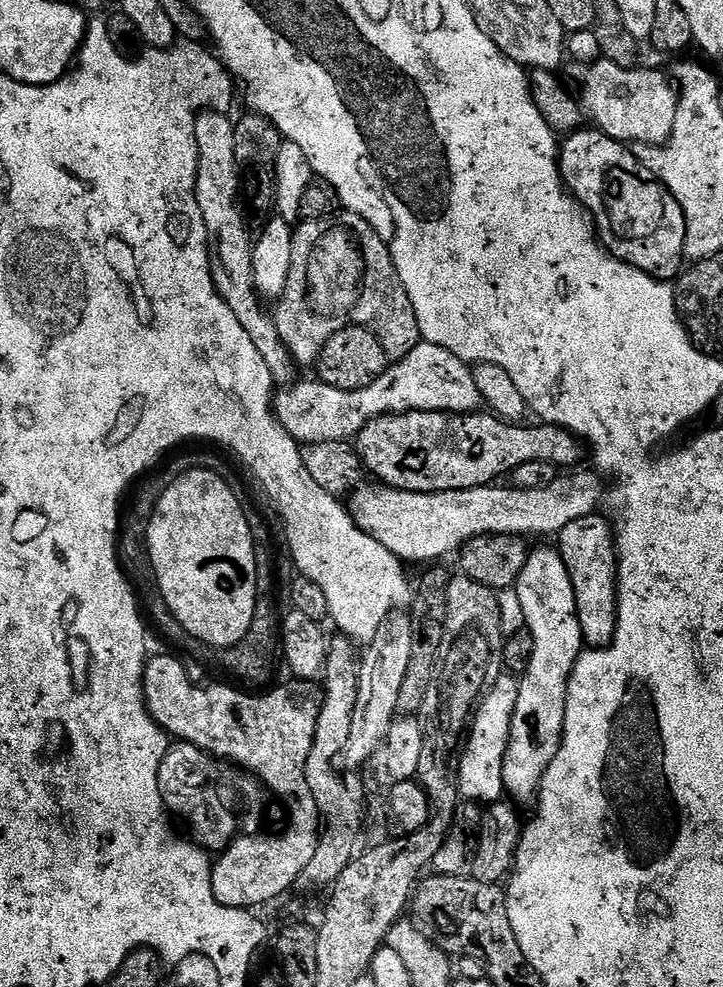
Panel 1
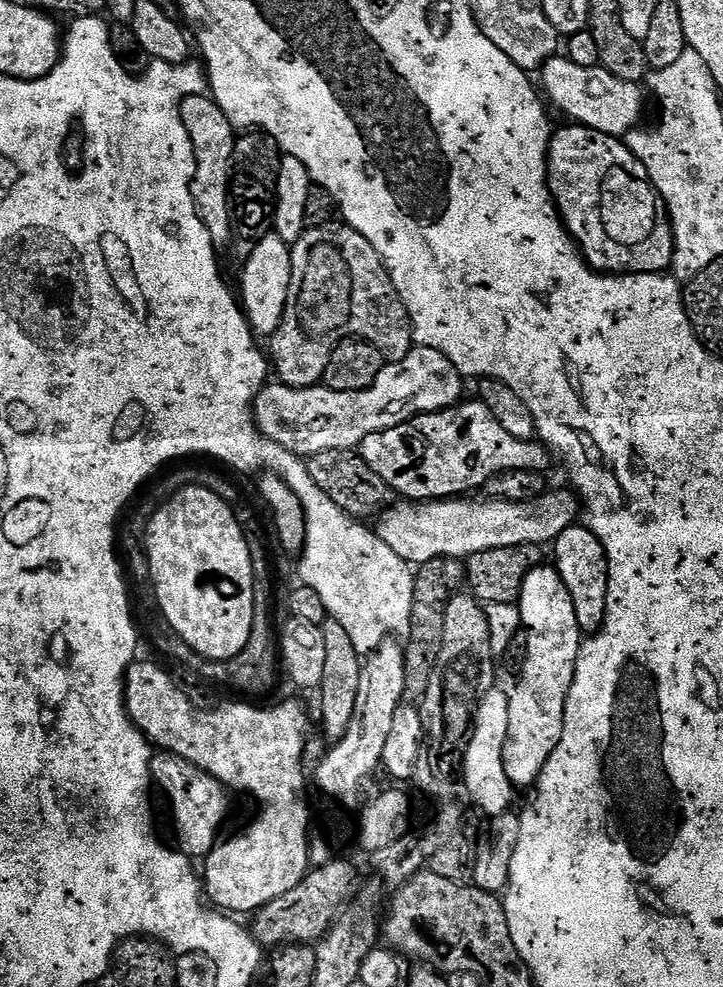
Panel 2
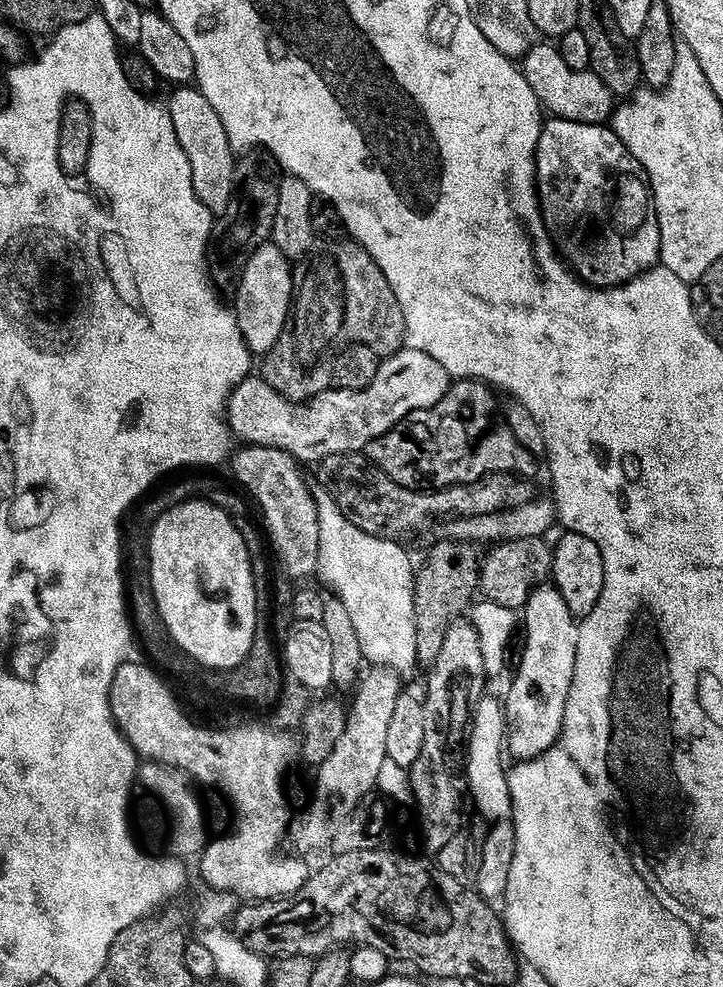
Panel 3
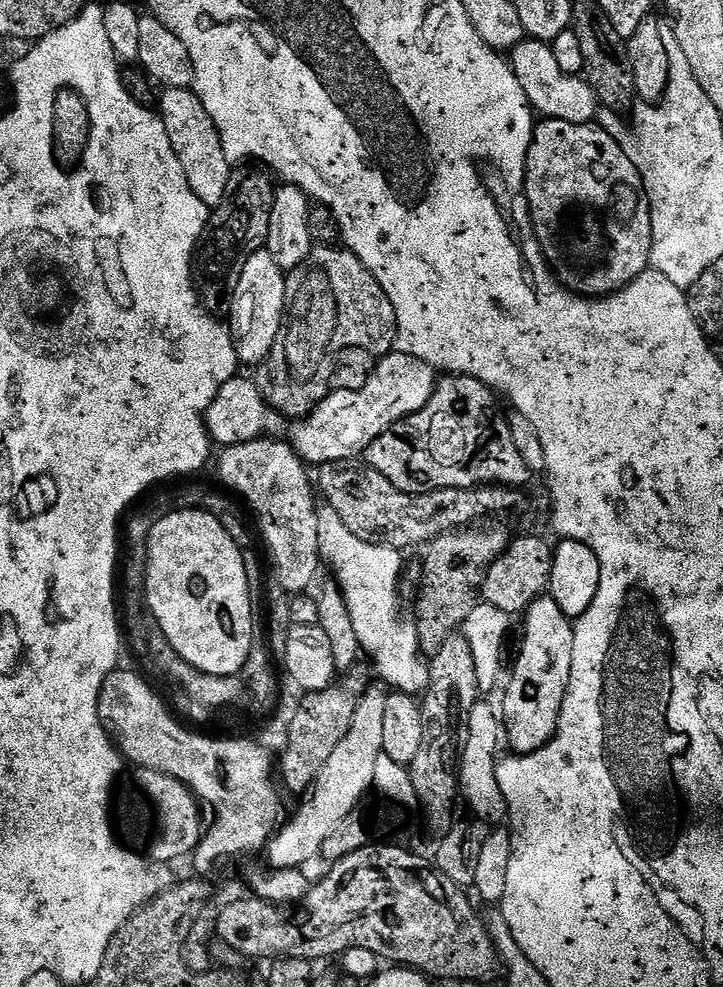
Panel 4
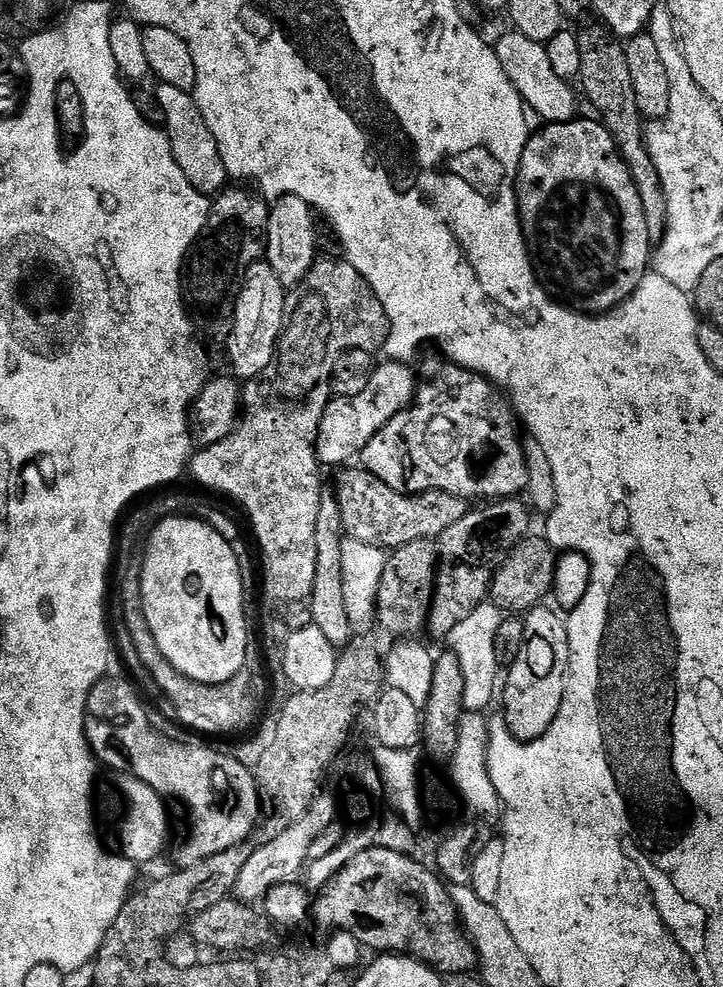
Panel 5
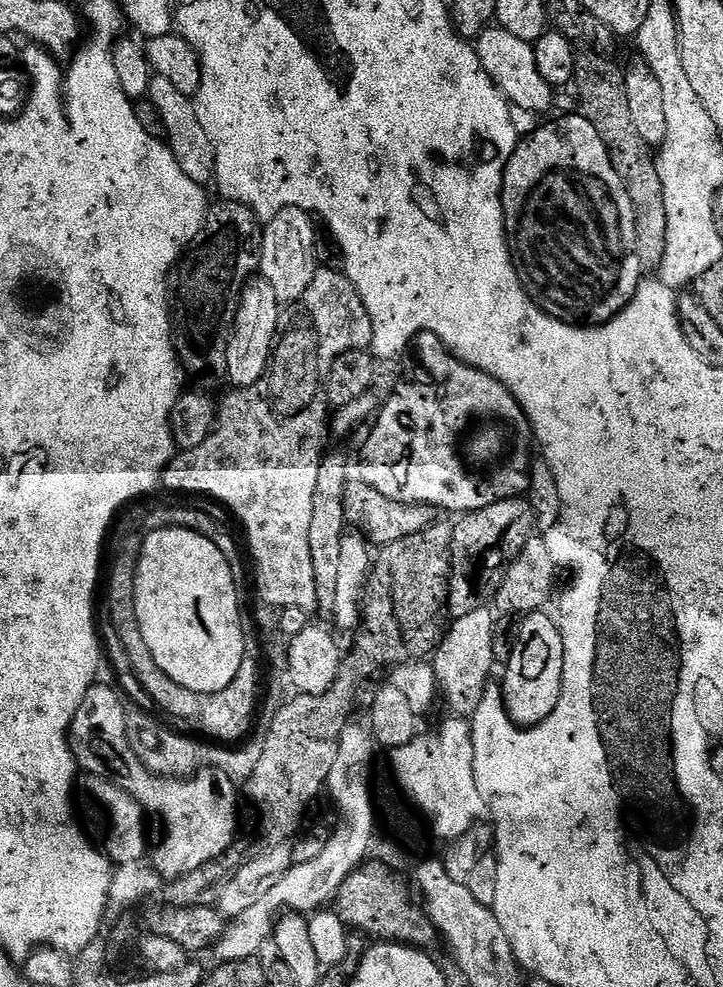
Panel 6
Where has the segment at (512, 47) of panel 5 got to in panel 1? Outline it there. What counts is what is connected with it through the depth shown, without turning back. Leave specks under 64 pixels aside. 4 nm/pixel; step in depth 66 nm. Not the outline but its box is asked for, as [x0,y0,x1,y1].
[578,58,676,146]

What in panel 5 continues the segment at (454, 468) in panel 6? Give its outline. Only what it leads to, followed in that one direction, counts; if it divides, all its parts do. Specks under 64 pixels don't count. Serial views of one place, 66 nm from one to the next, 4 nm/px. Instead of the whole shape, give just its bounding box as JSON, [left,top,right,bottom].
[358,362,528,502]

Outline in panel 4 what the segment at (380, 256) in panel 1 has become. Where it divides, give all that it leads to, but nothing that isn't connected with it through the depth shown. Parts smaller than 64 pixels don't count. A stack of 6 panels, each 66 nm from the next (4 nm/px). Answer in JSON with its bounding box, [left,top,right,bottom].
[262,247,396,418]

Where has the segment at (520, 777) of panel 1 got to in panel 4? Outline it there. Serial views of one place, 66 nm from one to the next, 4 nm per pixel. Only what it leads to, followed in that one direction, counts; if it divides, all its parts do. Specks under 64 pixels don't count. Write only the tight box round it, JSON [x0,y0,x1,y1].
[502,594,574,753]

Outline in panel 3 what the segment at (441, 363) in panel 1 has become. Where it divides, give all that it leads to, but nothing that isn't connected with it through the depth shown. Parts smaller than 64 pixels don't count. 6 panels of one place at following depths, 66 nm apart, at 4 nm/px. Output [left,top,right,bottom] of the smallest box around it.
[226,347,453,466]

